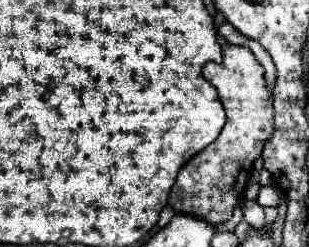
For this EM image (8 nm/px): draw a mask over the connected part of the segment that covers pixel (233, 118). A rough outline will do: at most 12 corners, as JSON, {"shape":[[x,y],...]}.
{"shape":[[247,48],[203,76],[227,122],[177,174],[179,214],[227,222],[273,134],[273,94]]}

